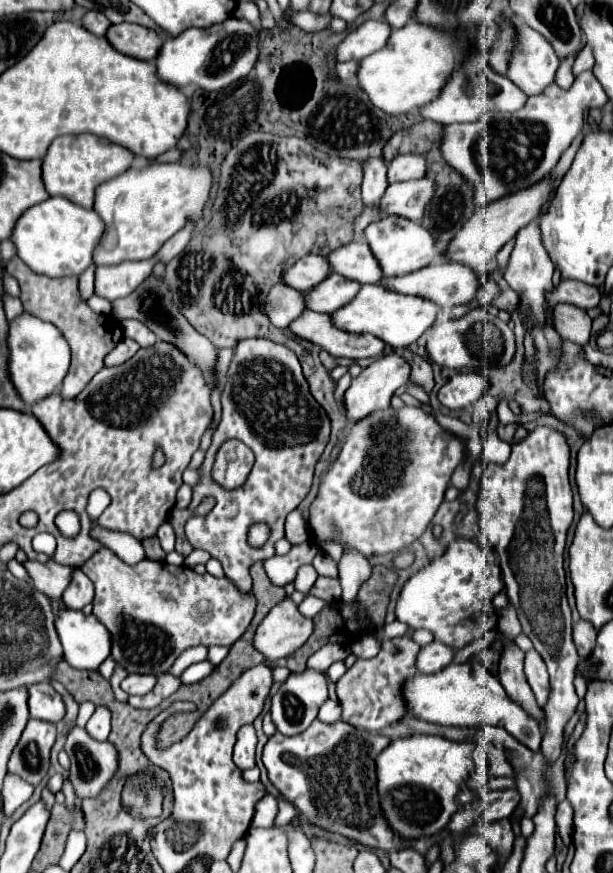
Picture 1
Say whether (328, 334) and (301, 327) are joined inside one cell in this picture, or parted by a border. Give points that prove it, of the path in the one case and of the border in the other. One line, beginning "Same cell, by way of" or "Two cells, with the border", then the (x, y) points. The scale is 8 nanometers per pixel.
Same cell, by way of (317, 324)

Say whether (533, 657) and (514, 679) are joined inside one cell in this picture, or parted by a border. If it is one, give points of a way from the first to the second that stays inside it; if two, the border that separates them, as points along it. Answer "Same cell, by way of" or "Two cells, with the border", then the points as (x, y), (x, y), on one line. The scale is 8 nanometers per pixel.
Two cells, with the border (525, 654), (524, 673), (527, 682), (529, 683), (530, 689), (533, 691), (534, 697), (536, 698), (537, 704), (543, 709)

